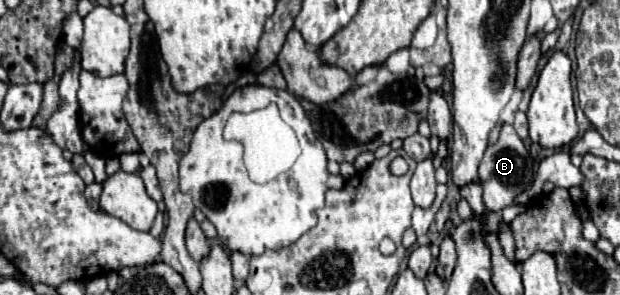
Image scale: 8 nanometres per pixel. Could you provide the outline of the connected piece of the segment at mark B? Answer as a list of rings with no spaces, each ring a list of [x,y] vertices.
[[[503,124],[501,128],[501,136],[495,144],[487,146],[487,152],[481,160],[479,166],[479,180],[481,180],[481,188],[483,188],[483,202],[487,206],[487,210],[491,212],[499,212],[505,206],[513,204],[513,198],[517,194],[521,194],[527,186],[531,186],[533,182],[533,160],[523,144],[523,140],[517,136],[517,132],[513,130],[511,124]]]

